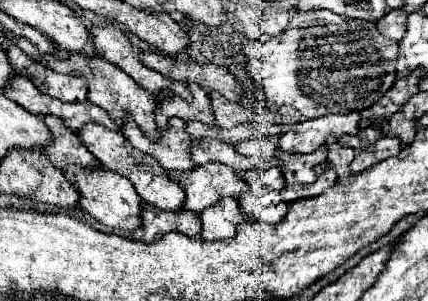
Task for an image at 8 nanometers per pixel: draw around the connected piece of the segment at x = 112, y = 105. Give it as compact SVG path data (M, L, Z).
M18 39L16 45L26 53L30 55L34 61L50 67L52 71L56 73L64 73L64 75L70 75L70 73L80 73L82 77L88 79L88 101L92 101L94 105L102 107L110 117L112 121L116 121L116 125L122 129L124 125L124 119L132 117L134 123L142 129L142 133L150 139L150 141L156 141L160 135L158 135L158 127L156 127L156 121L154 121L154 111L156 111L156 99L152 99L152 95L148 95L148 91L144 91L142 87L136 87L136 83L132 83L132 79L128 75L124 75L124 71L120 71L116 65L104 61L102 57L96 57L96 59L86 59L84 55L72 55L70 59L52 59L48 55L40 55L40 51L36 51L36 47L32 47L30 43L26 43L26 39Z

